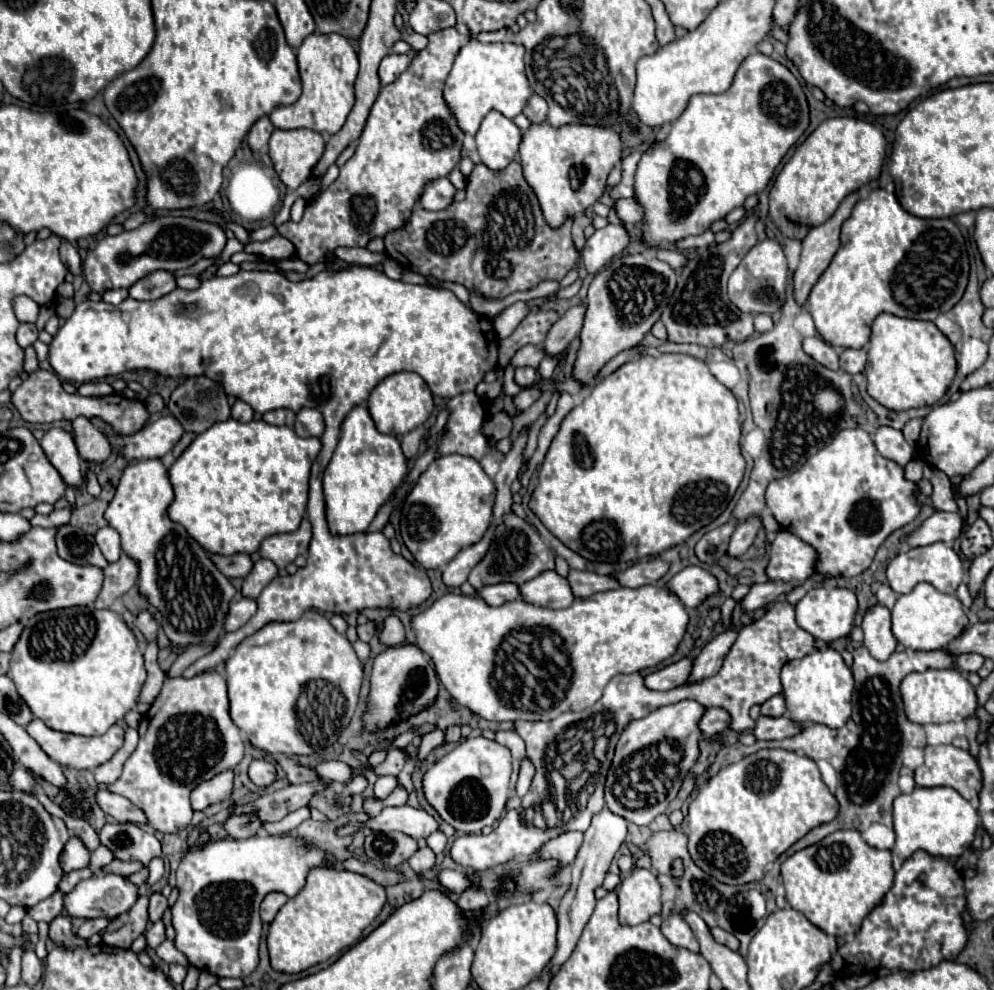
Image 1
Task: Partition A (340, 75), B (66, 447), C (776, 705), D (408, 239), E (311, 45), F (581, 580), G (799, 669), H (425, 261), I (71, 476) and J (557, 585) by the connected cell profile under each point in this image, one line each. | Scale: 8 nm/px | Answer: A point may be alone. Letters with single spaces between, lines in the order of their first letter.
A E
B I
C
D H
F
G
J

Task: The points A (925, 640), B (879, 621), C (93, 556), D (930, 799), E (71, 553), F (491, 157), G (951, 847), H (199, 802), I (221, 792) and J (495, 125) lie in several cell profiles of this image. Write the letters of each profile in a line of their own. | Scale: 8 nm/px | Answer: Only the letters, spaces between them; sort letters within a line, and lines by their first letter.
A
B
C E
D G
F J
H I

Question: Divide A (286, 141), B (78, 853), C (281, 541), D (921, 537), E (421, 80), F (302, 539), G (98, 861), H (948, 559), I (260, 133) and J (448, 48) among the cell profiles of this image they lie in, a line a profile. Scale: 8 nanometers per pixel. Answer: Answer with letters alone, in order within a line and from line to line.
A
B
C F
D
E J
G
H
I

